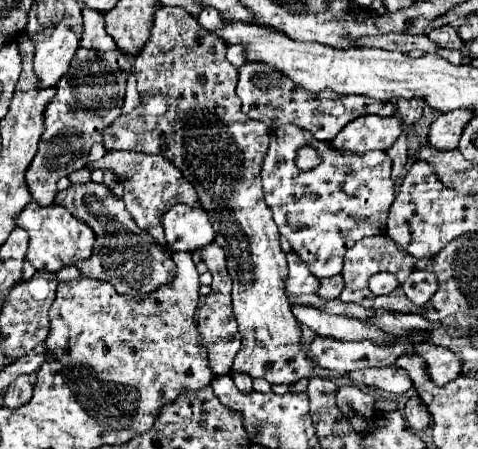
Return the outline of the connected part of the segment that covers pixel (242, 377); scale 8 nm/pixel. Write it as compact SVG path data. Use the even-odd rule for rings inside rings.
M232 374L232 378L234 378L236 388L238 388L242 394L250 396L250 394L254 392L254 390L252 390L252 378L250 378L250 376L246 376L246 374Z

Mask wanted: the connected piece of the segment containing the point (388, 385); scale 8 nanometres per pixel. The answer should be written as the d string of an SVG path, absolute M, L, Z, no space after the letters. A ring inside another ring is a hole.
M392 364L386 368L380 368L380 390L392 392L392 394L404 394L410 390L412 380L406 374L406 370L400 370L400 366Z

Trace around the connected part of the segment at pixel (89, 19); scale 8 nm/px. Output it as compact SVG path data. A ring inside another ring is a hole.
M84 8L82 16L84 16L84 36L82 36L82 42L80 42L82 48L96 50L96 52L118 50L118 46L114 44L114 38L110 38L110 34L104 30L102 12Z

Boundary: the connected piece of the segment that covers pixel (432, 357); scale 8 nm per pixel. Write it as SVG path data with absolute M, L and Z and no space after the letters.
M427 342L416 346L414 355L426 362L430 380L436 386L448 384L450 380L458 378L462 372L460 358L446 347L435 346Z

